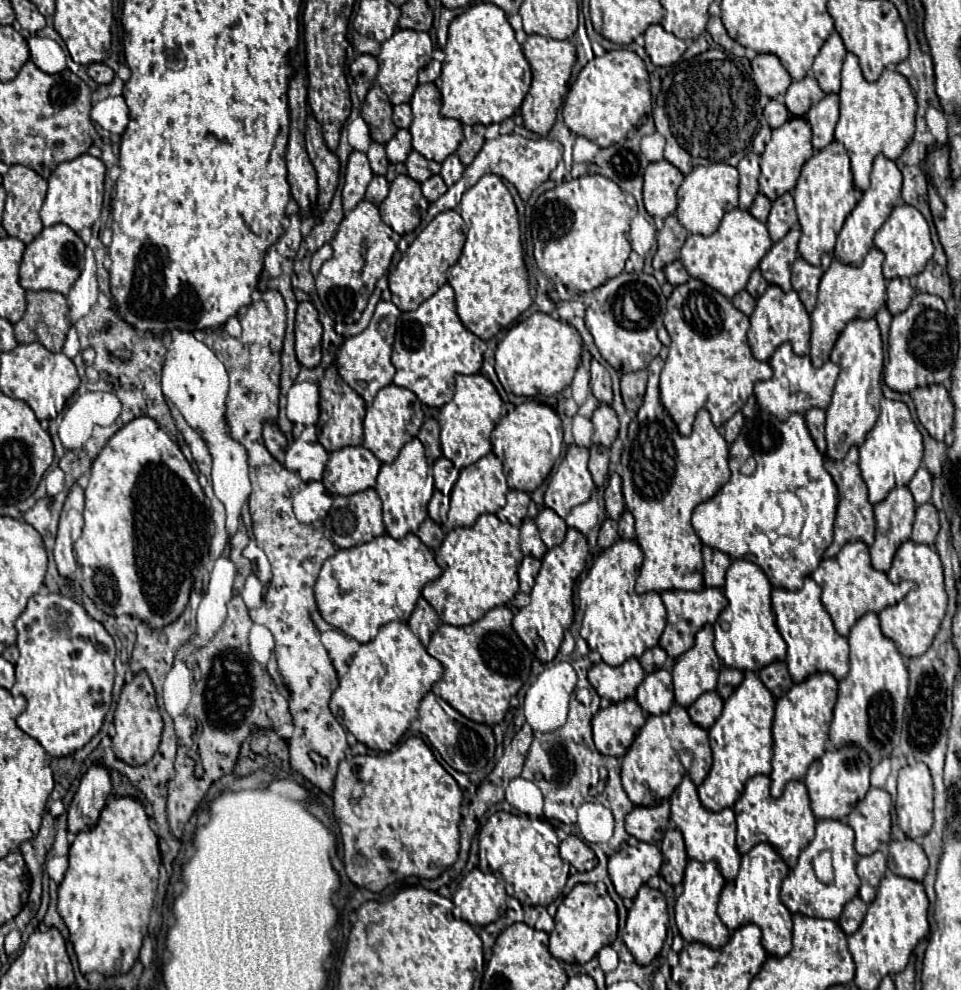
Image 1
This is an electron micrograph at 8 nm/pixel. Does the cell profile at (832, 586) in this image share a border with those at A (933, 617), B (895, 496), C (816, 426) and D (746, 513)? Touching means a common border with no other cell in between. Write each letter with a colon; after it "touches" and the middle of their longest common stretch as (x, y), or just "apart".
A: touches (897, 582)
B: touches (872, 563)
C: apart
D: touches (817, 566)

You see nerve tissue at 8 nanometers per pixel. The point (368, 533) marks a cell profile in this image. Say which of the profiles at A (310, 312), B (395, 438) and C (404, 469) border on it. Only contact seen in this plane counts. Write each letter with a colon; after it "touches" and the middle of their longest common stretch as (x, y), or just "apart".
A: apart
B: apart
C: touches (381, 509)

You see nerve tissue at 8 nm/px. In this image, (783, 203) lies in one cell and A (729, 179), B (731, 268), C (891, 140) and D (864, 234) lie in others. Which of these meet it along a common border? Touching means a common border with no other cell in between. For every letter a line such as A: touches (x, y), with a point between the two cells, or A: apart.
A: apart
B: touches (768, 232)
C: apart
D: apart

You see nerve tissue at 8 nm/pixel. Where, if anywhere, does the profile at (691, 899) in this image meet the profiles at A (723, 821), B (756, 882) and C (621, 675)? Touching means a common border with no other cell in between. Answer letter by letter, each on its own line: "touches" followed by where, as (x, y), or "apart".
A: touches (714, 862)
B: touches (717, 909)
C: apart

